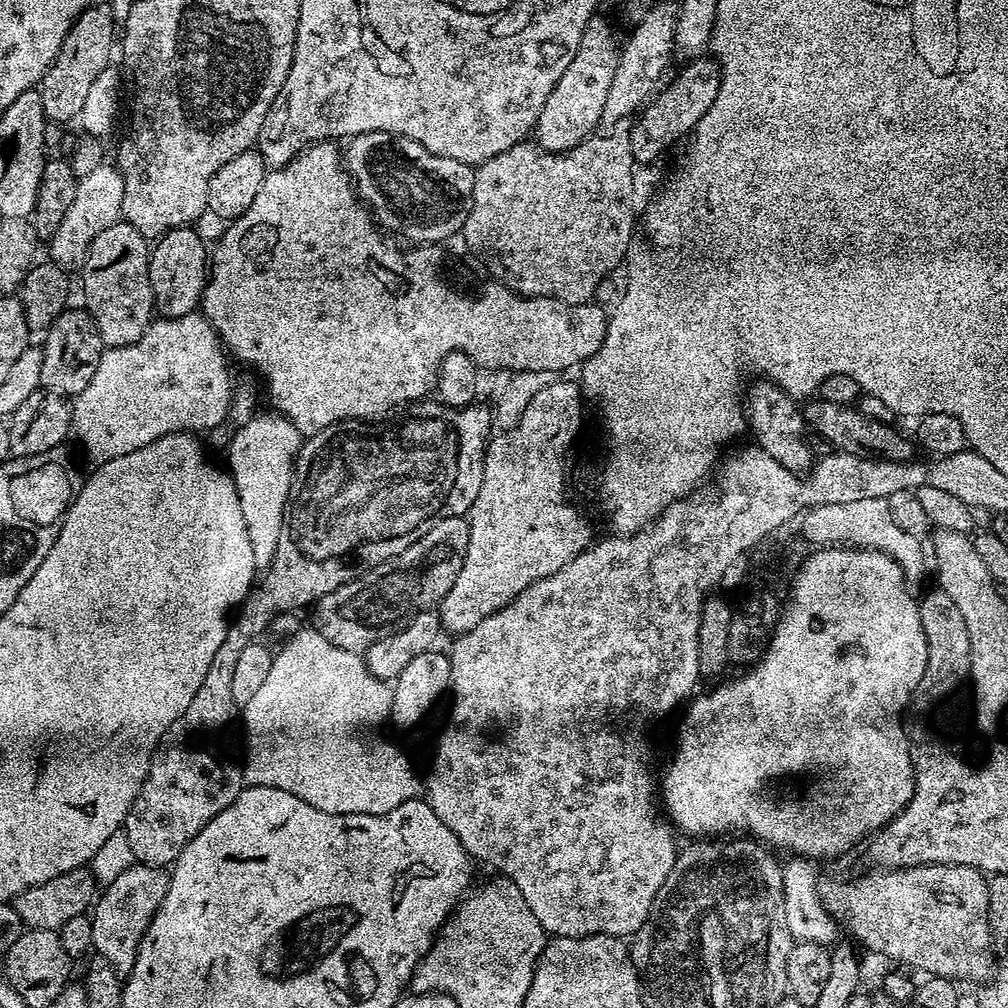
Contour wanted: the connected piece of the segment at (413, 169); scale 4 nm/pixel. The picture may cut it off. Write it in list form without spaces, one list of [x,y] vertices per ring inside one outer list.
[[[367,132],[353,136],[347,144],[348,149],[345,147],[342,152],[344,166],[352,177],[357,196],[385,233],[405,236],[407,243],[412,246],[436,246],[441,243],[439,240],[448,240],[463,229],[474,198],[476,168],[473,165],[439,156],[418,142],[393,138],[388,132]]]

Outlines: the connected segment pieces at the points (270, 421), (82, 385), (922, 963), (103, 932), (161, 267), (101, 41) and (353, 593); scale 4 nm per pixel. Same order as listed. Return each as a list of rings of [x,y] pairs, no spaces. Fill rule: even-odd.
[[[260,414],[249,424],[239,425],[228,448],[227,467],[238,490],[238,502],[242,506],[242,518],[246,518],[246,534],[250,534],[254,566],[258,570],[266,570],[274,562],[274,554],[285,535],[292,469],[302,443],[300,433],[287,418],[271,415]]]
[[[75,306],[69,307],[43,333],[42,339],[42,372],[40,388],[65,398],[74,398],[90,386],[90,378],[98,370],[105,344],[100,337],[94,318],[86,310],[80,312]]]
[[[926,864],[922,868],[880,870],[875,874],[877,876],[860,876],[849,884],[836,884],[826,892],[829,913],[833,917],[841,916],[870,951],[901,960],[909,964],[904,965],[909,969],[921,968],[929,977],[944,977],[953,982],[993,979],[996,956],[992,953],[994,933],[988,914],[989,881],[985,873],[957,864]]]
[[[132,863],[128,869],[122,871],[120,877],[115,878],[97,895],[92,917],[92,947],[95,955],[106,958],[112,969],[126,978],[134,970],[134,962],[138,958],[138,950],[146,930],[156,911],[168,893],[170,876],[163,867],[155,864]]]
[[[192,226],[170,230],[165,236],[159,237],[151,249],[148,257],[150,286],[152,287],[155,311],[161,317],[185,316],[201,307],[204,298],[204,285],[207,284],[210,275],[210,248],[209,245],[204,245],[203,238],[195,232],[196,230]]]
[[[107,3],[99,4],[88,8],[72,24],[72,29],[64,39],[62,50],[54,58],[44,79],[38,85],[42,110],[49,121],[62,125],[67,125],[68,120],[75,121],[86,102],[86,94],[94,78],[98,78],[98,74],[102,74],[102,70],[106,70],[113,63],[112,39],[115,36],[117,39],[118,24],[111,7]]]
[[[445,516],[437,519],[432,526],[425,536],[417,535],[409,548],[399,549],[395,553],[396,564],[385,559],[377,568],[370,569],[364,577],[360,577],[360,574],[353,575],[351,580],[344,581],[333,592],[328,592],[321,600],[316,601],[311,609],[311,627],[318,634],[322,634],[326,642],[334,642],[334,646],[342,646],[342,650],[363,654],[370,646],[374,646],[374,642],[402,631],[412,617],[435,609],[450,590],[454,578],[458,578],[462,562],[466,562],[466,550],[470,546],[470,526],[464,516]]]

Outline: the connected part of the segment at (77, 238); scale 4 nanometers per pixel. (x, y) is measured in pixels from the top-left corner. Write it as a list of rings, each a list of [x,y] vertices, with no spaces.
[[[105,162],[102,166],[98,166],[98,170],[94,170],[94,174],[79,177],[76,182],[74,202],[62,218],[62,226],[54,230],[51,241],[47,245],[48,252],[52,255],[49,256],[51,263],[65,270],[72,270],[75,264],[76,267],[83,265],[88,258],[88,251],[94,238],[98,238],[102,230],[106,230],[121,219],[120,207],[123,193],[124,179],[111,163]]]

